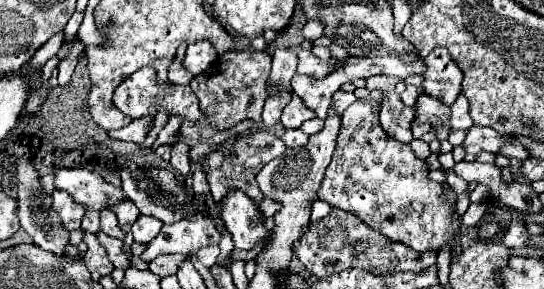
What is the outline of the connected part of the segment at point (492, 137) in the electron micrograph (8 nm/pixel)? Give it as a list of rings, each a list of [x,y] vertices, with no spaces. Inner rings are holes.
[[[473,126],[467,130],[467,138],[465,138],[465,150],[469,154],[479,154],[479,152],[491,152],[493,156],[499,156],[501,146],[505,146],[511,138],[503,138],[501,134],[497,134],[491,128],[483,128],[483,126]]]

